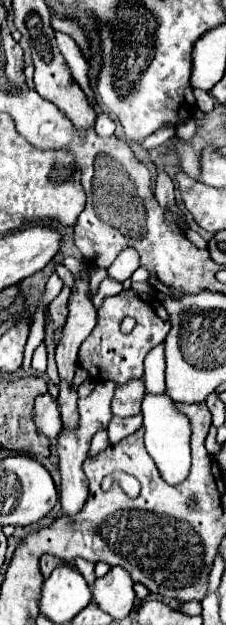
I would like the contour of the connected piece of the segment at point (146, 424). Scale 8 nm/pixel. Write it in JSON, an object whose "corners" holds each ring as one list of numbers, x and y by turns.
{"corners":[[145,395,143,399,143,431,145,431,145,447,147,453,151,455,151,459,155,461,161,477,171,483,177,485,181,481,185,481,191,469,191,423,189,417,185,413,181,413,175,405,175,401,171,401,171,397,161,395]]}

